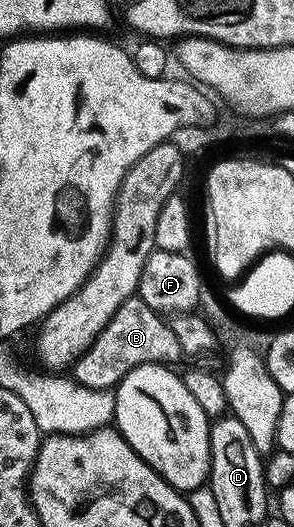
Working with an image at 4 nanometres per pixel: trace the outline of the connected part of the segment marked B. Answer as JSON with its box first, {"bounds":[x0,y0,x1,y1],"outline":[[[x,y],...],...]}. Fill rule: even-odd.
{"bounds":[73,295,183,390],"outline":[[[139,295],[130,297],[123,303],[115,315],[111,317],[111,321],[107,323],[107,327],[98,334],[97,339],[93,341],[91,346],[80,358],[73,364],[73,378],[75,382],[94,389],[111,390],[119,385],[120,381],[127,375],[130,370],[140,365],[150,364],[177,364],[176,361],[183,358],[183,352],[180,343],[171,327],[171,324],[149,304],[145,303]]]}

